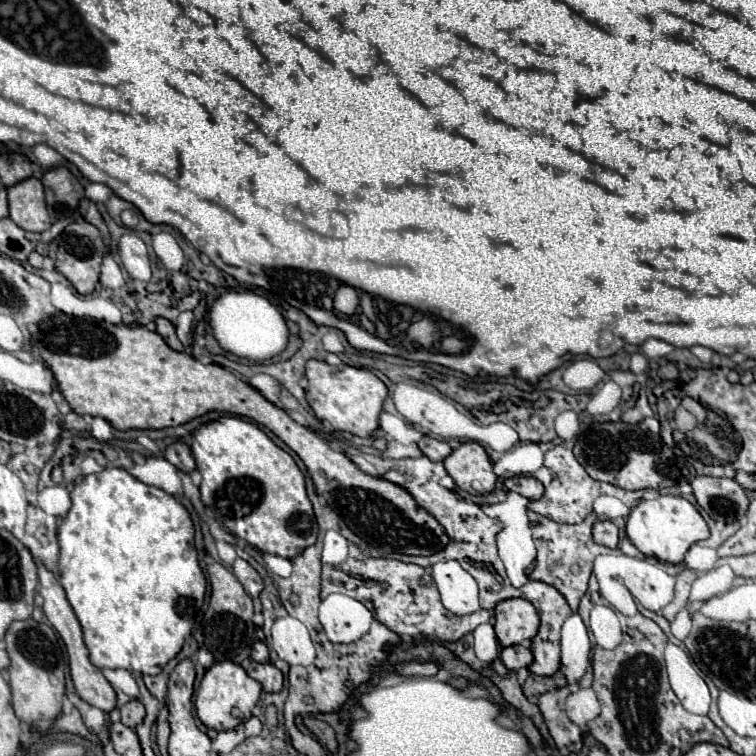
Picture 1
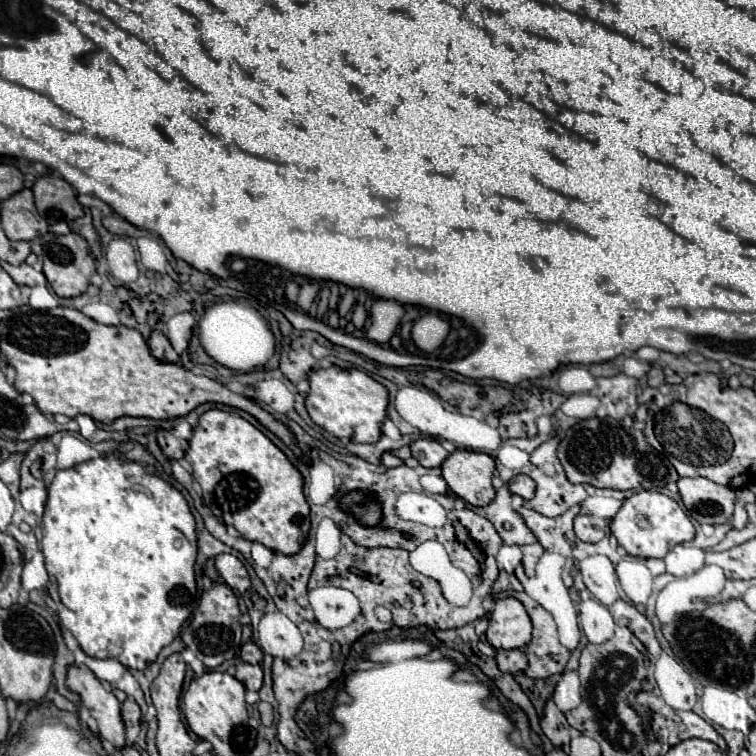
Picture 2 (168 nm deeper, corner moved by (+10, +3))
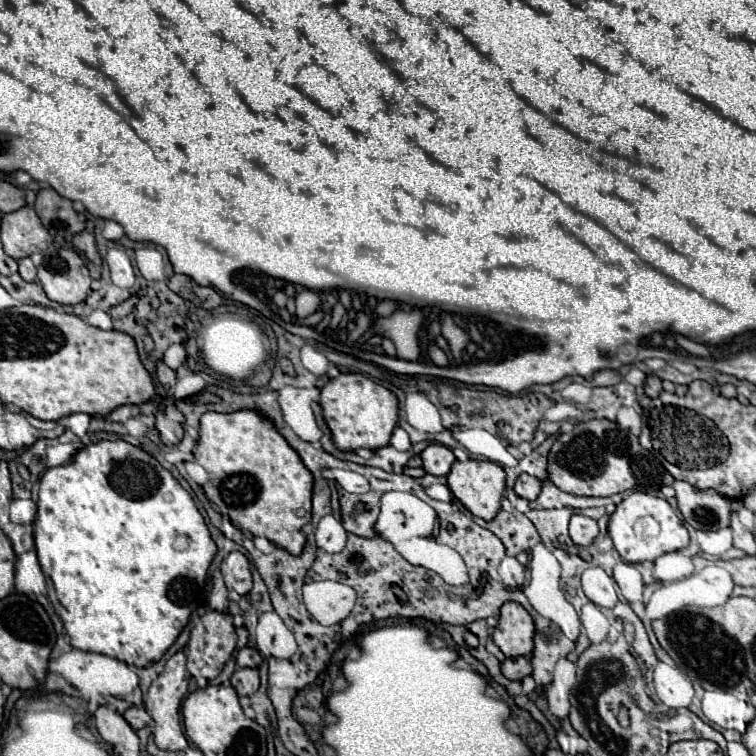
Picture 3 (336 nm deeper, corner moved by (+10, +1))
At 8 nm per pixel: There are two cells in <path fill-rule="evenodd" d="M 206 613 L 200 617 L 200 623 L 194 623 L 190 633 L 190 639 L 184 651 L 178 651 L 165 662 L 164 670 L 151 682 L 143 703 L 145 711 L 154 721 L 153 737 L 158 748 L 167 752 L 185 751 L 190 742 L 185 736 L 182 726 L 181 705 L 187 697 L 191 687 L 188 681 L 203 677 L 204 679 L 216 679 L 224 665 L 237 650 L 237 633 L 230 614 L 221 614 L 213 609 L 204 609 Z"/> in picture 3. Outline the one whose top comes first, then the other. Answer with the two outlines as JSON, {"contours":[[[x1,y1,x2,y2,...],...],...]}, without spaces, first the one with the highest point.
{"contours":[[[204,609,206,613,200,617,200,623,194,623,190,633,190,639,184,649,186,654,186,672,190,679,203,677,204,679,216,679,224,665,237,650,237,633,230,614,221,614,213,609]],[[178,651,165,662,164,670,157,675,157,678,151,682,143,703,145,711,150,714,154,721,153,737,158,748,167,752,185,751,190,742,185,736,182,726,181,705,187,697,191,687,188,688,188,681,191,682,186,672,187,658,184,651]]]}

